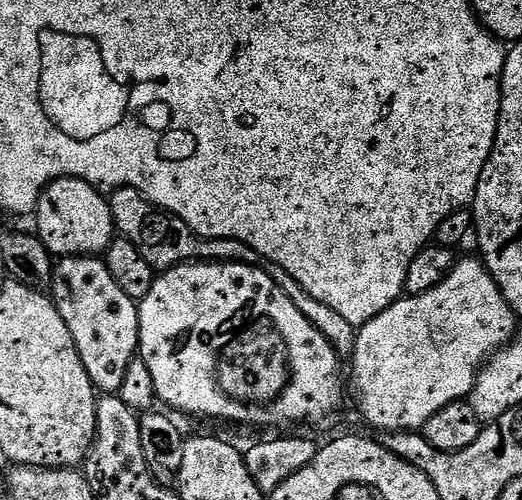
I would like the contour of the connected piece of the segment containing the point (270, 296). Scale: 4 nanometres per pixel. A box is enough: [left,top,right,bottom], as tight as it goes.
[138,259,346,431]

